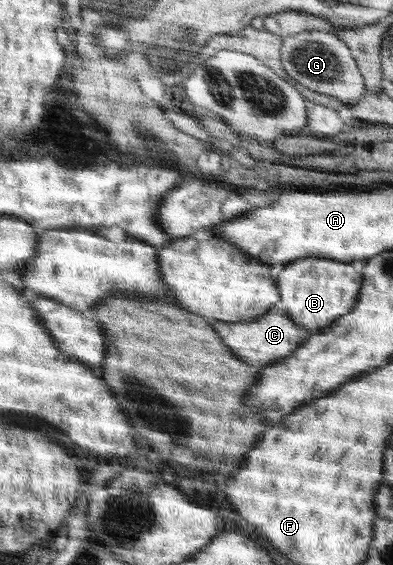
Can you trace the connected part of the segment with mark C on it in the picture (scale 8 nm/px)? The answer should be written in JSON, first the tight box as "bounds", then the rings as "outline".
{"bounds":[211,311,311,368],"outline":[[[284,311],[265,313],[257,319],[241,321],[240,323],[212,320],[211,325],[219,333],[224,344],[232,349],[232,353],[239,360],[261,368],[277,359],[291,355],[311,334],[308,329],[305,329],[303,326],[297,324],[296,321],[287,317]]]}

